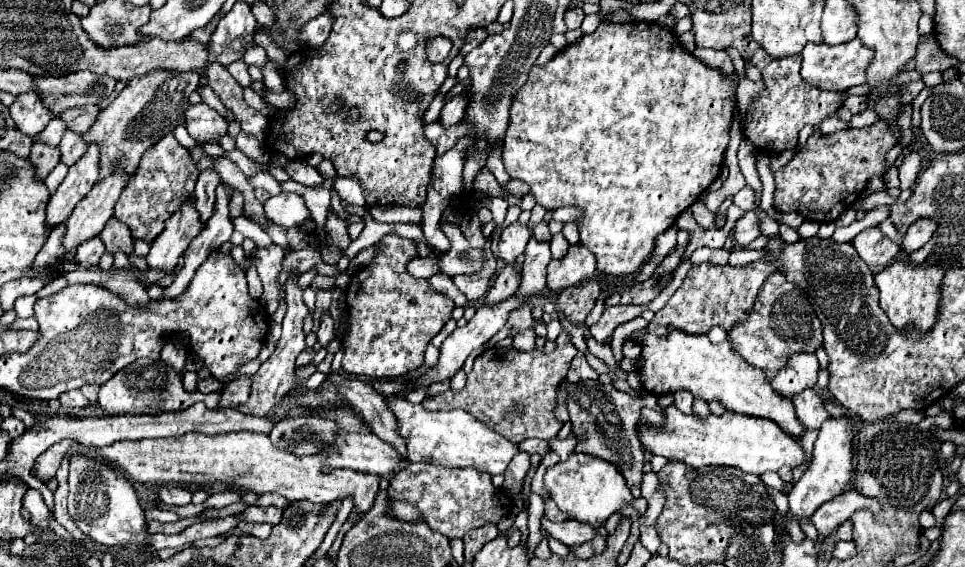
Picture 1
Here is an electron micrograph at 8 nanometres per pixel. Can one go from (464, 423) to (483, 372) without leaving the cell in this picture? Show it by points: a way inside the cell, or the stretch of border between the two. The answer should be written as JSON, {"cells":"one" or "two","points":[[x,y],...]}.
{"cells":"two","points":[[423,404],[425,409],[431,411],[465,410],[515,444]]}

